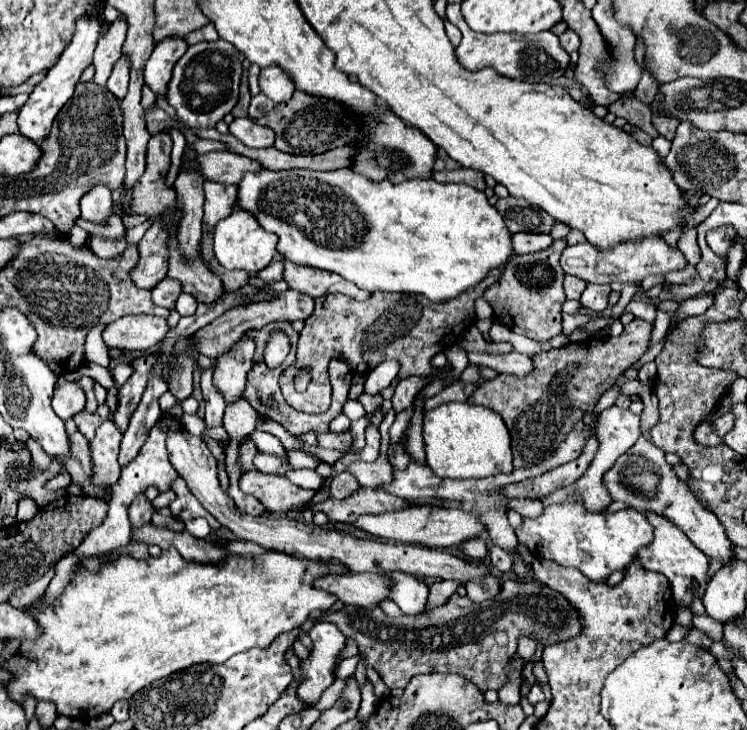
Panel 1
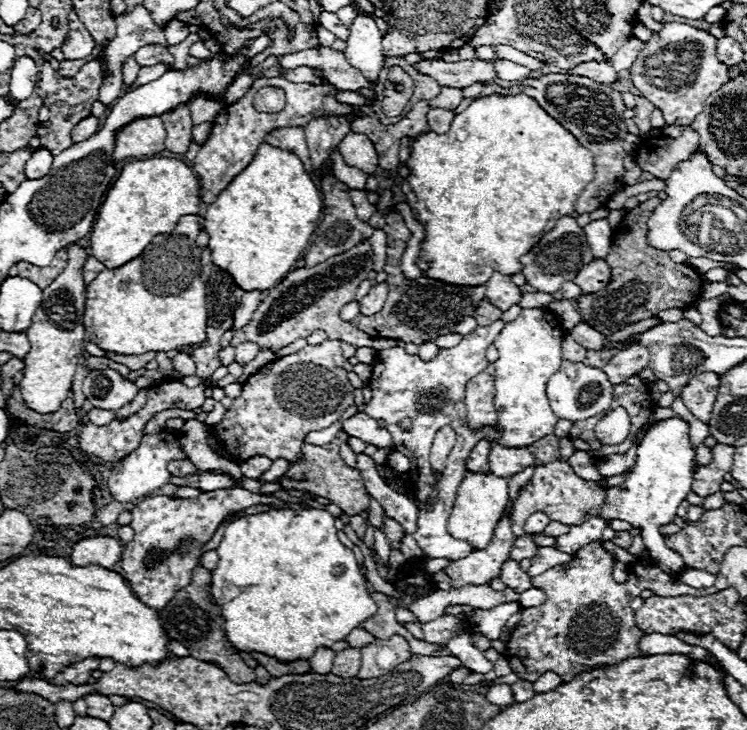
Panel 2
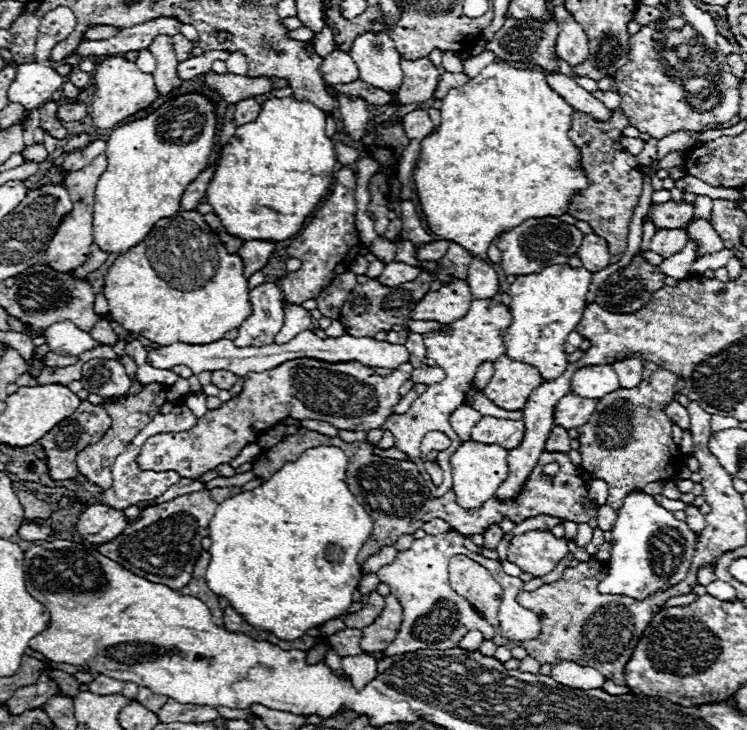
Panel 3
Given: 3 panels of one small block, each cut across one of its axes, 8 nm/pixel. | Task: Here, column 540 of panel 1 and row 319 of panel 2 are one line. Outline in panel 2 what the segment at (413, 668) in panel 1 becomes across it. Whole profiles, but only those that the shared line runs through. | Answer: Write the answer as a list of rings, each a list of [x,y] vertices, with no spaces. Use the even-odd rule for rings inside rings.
[[[650,198],[638,204],[638,208],[624,214],[622,224],[614,230],[612,248],[606,256],[612,270],[610,284],[600,292],[582,294],[578,298],[582,320],[604,336],[618,332],[632,322],[652,318],[658,310],[688,308],[700,296],[702,284],[704,284],[702,276],[686,264],[672,262],[668,258],[668,252],[652,248],[648,244],[646,222],[658,204],[660,204],[660,198]]]

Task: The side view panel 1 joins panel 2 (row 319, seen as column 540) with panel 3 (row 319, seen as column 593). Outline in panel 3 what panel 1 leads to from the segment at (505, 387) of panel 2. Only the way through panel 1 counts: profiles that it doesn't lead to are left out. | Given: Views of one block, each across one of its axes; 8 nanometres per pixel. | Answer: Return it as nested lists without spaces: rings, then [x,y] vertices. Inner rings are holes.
[[[556,264],[542,268],[540,274],[516,276],[516,282],[510,286],[508,294],[512,298],[512,316],[514,322],[506,328],[504,346],[506,356],[518,362],[528,362],[542,374],[542,380],[556,380],[568,366],[564,342],[568,334],[580,322],[580,316],[586,306],[586,292],[590,286],[592,272],[586,268],[570,268],[568,264]]]

